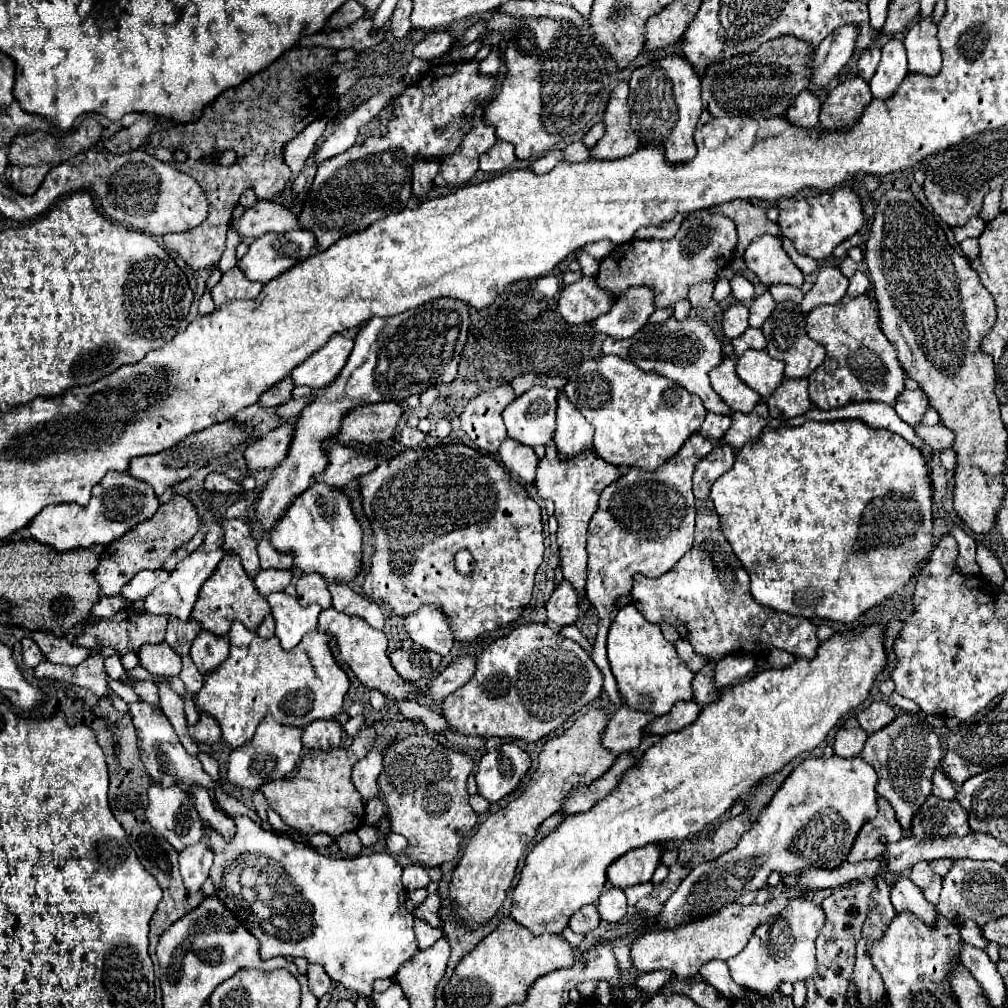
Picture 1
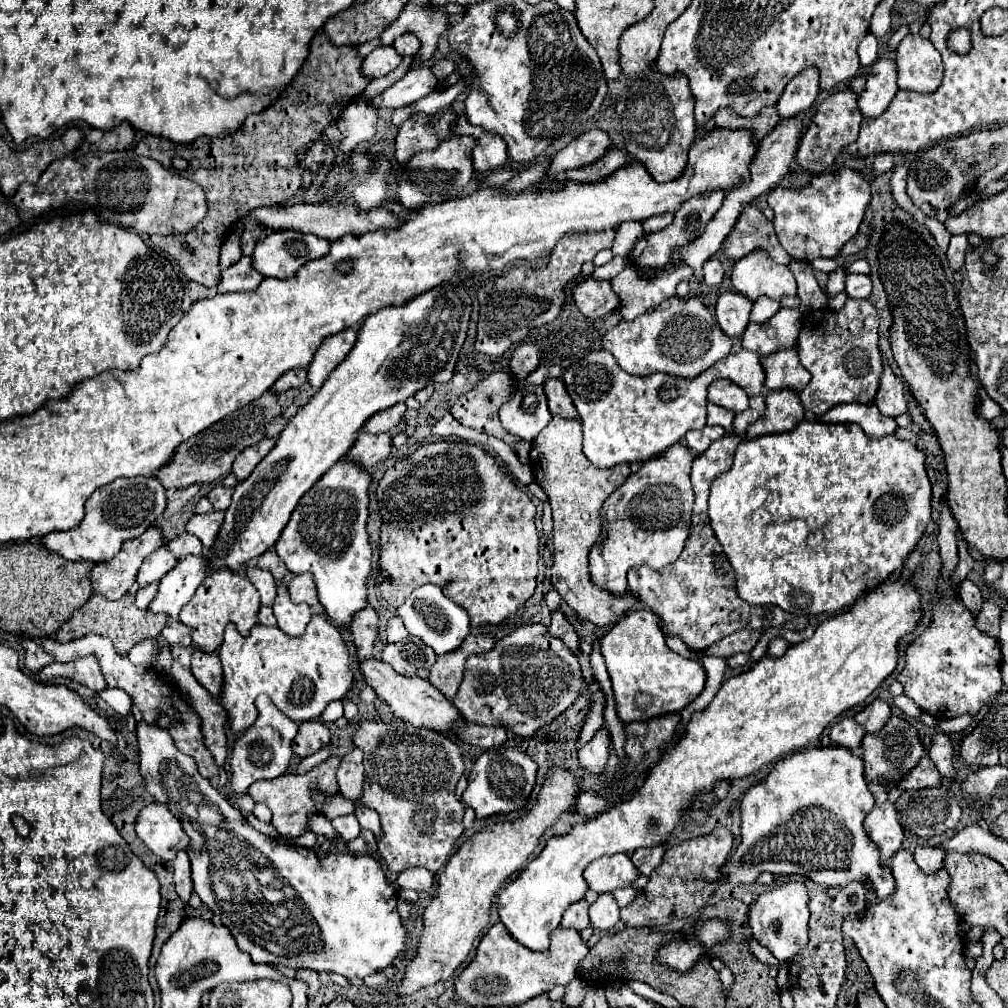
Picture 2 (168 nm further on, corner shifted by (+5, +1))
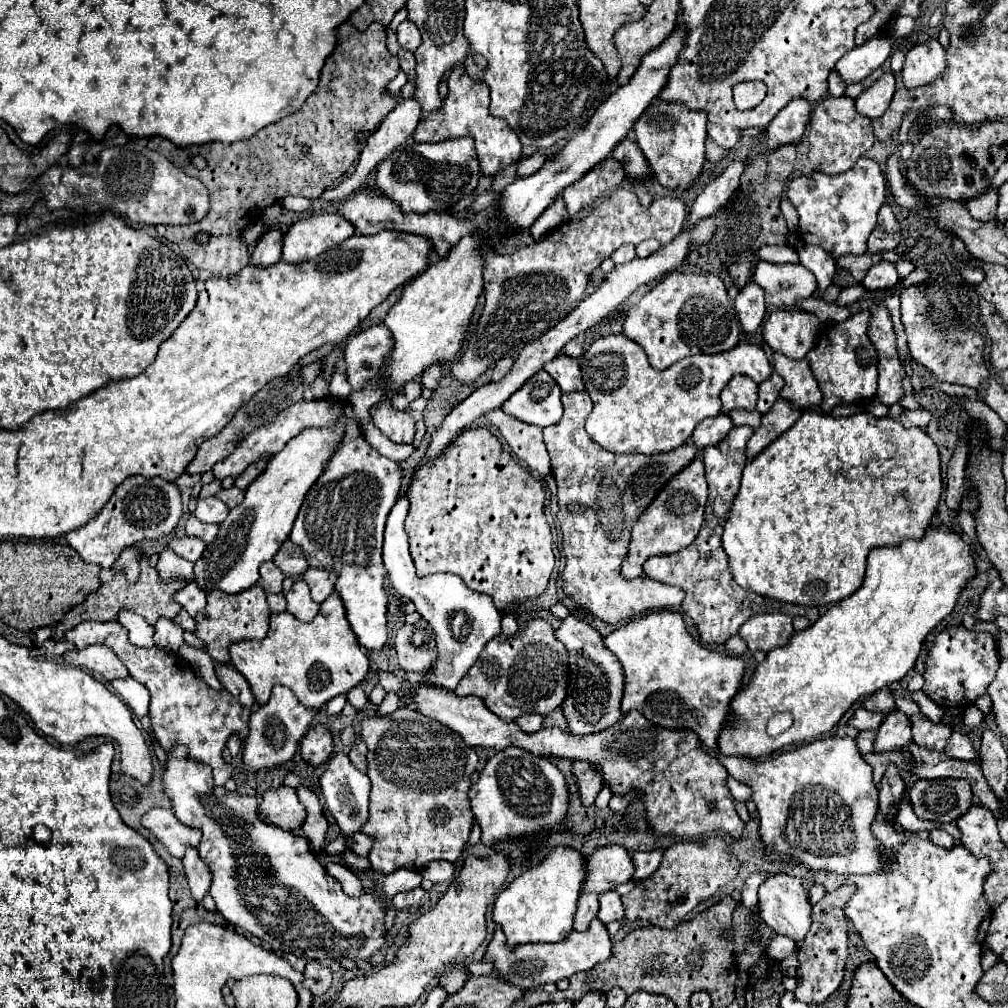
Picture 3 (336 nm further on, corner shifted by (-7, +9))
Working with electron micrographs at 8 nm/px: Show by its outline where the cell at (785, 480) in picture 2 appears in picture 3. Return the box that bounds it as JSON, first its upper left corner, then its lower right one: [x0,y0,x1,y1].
[721,411,943,607]

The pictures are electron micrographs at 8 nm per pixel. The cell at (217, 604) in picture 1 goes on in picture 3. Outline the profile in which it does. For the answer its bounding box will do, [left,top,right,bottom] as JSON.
[195,585,269,663]

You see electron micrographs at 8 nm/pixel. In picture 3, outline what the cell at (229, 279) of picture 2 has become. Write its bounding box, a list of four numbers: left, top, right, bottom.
[251,229,283,267]

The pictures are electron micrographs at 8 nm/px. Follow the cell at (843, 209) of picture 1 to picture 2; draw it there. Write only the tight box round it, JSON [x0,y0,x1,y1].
[767,167,869,261]

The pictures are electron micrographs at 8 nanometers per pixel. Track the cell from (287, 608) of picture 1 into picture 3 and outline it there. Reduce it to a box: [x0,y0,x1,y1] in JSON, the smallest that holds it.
[285,579,319,621]

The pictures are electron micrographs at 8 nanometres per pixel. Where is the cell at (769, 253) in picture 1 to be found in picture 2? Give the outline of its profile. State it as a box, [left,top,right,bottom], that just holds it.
[731,253,797,301]

